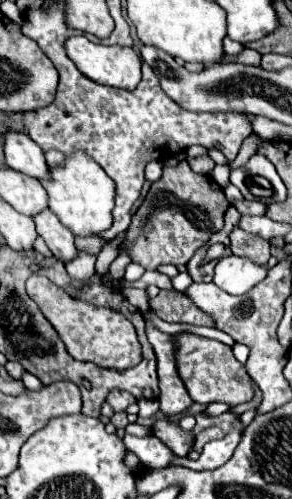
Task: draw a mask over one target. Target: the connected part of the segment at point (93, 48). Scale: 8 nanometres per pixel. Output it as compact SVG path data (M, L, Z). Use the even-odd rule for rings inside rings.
M71 36L65 42L65 50L69 58L77 64L81 74L87 78L105 84L105 86L115 86L123 90L135 90L137 84L141 82L141 58L135 54L133 48L123 48L123 46L103 46L87 40L85 36Z

